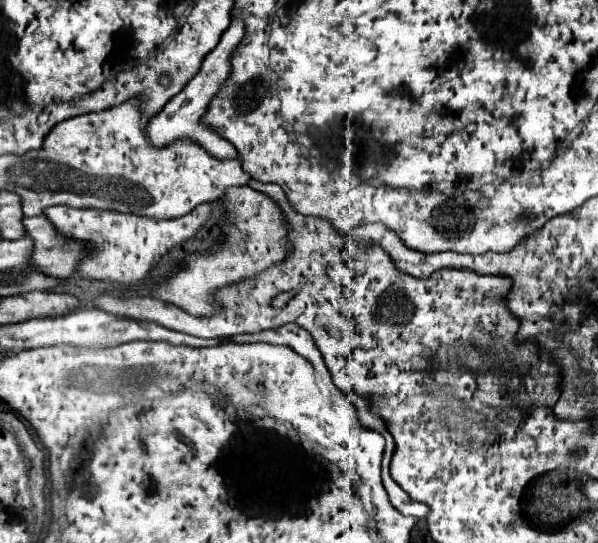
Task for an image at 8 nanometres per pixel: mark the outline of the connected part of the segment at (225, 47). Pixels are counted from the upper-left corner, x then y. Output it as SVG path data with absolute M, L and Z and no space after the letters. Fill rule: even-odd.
M233 21L229 25L229 29L223 33L219 45L205 57L205 61L201 63L201 69L197 71L197 75L175 95L169 99L169 103L163 107L163 111L159 115L155 115L149 123L147 123L147 137L149 141L159 149L179 141L179 139L191 139L195 143L199 143L203 149L207 149L213 157L219 157L219 159L237 159L239 153L237 149L223 137L219 137L215 131L211 131L209 127L205 127L201 123L201 117L203 113L207 111L207 105L211 101L211 97L219 91L219 87L223 85L223 81L227 79L229 75L229 57L231 53L235 51L235 47L241 43L243 39L243 31L245 31L245 25L241 21Z

